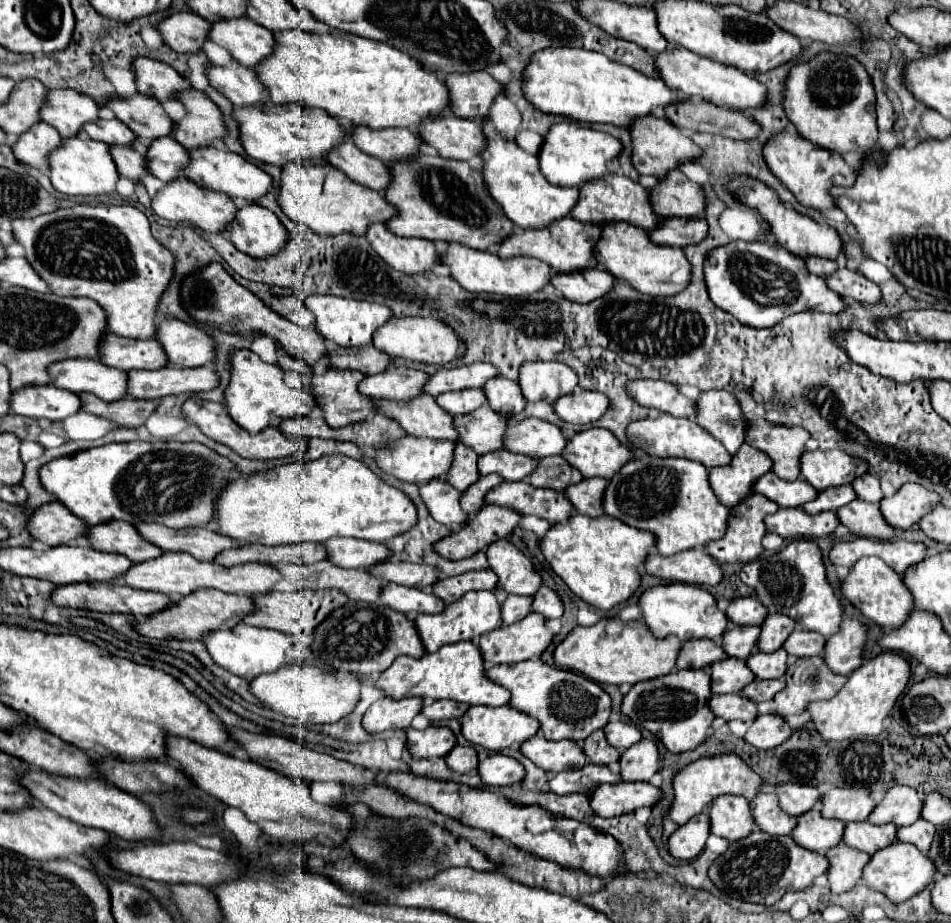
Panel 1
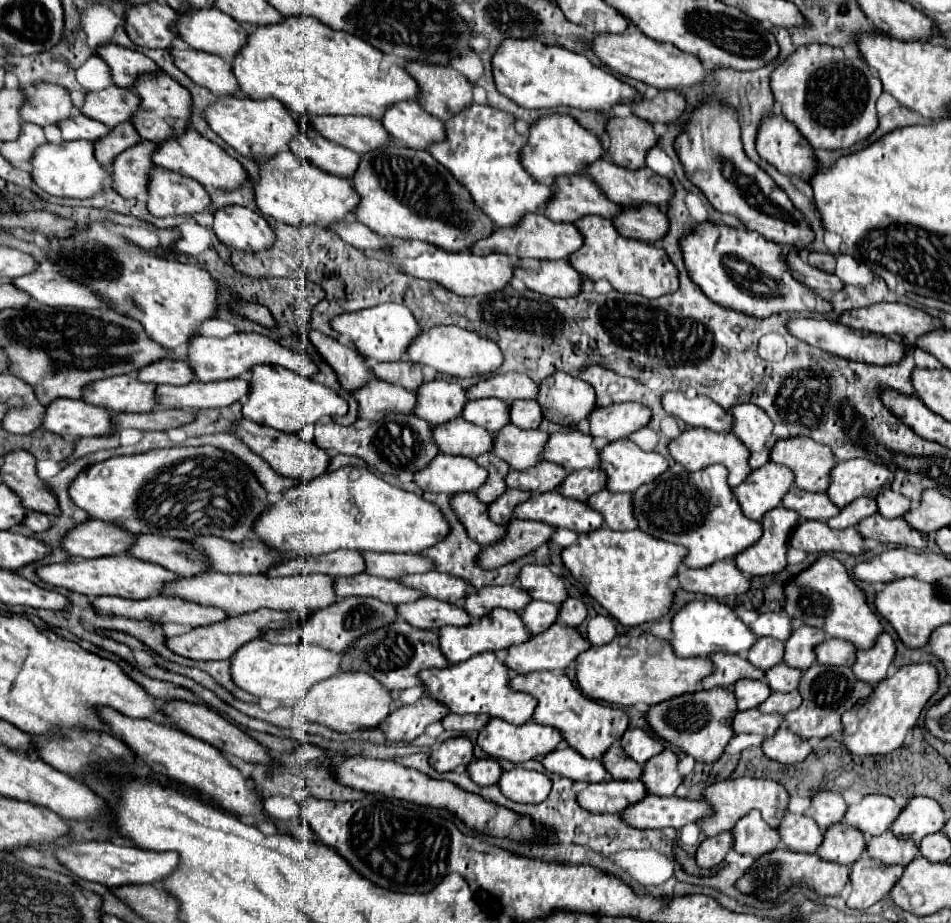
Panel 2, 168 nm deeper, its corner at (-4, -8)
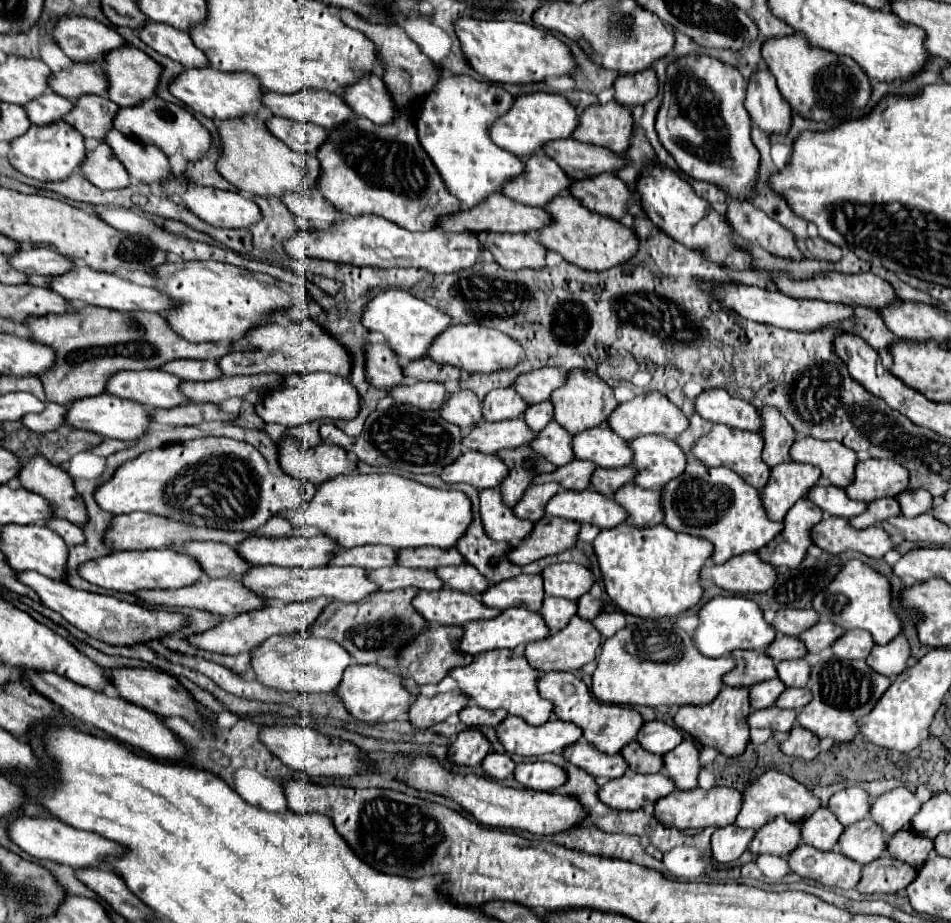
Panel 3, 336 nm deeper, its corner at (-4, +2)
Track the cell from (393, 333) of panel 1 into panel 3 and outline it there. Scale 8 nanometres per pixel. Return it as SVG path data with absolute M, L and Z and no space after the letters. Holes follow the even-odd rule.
M468 323L468 325L450 325L448 329L444 329L428 347L426 353L430 359L434 359L436 363L448 363L454 365L458 369L464 369L468 373L492 373L492 371L500 371L500 369L512 369L518 361L522 353L522 347L508 335L478 325L478 323Z

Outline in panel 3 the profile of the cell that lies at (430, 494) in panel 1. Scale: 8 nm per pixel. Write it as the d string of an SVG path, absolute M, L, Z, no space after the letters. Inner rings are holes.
M482 489L478 493L478 499L480 499L482 525L490 539L506 543L512 541L514 545L520 539L524 539L528 531L532 531L532 523L516 519L516 515L512 515L512 509L502 503L500 493L496 489Z

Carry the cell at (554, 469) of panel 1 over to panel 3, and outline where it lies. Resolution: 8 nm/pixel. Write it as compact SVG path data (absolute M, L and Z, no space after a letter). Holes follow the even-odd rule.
M628 465L628 467L616 467L616 469L594 469L592 479L590 479L590 487L606 497L612 497L614 491L622 485L626 485L628 481L632 481L632 475L636 471Z

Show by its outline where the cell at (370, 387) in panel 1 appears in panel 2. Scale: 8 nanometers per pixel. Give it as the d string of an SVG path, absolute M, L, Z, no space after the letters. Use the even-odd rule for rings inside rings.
M442 379L426 381L418 391L416 415L432 425L444 425L450 419L462 415L466 405L466 391L460 383L448 383Z

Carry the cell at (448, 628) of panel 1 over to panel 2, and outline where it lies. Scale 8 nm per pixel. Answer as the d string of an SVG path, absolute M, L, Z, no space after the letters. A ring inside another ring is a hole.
M494 609L492 613L484 615L478 621L472 621L466 627L442 627L440 629L440 647L450 663L462 663L484 651L500 651L500 649L508 649L512 645L520 645L520 643L528 641L530 637L532 637L532 633L526 629L526 625L522 623L518 613L512 613L508 609Z

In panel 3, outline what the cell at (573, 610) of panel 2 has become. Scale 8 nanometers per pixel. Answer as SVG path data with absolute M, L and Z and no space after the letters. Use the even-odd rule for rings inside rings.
M584 593L576 603L578 603L578 617L588 619L588 621L592 621L602 611L602 601L590 593Z

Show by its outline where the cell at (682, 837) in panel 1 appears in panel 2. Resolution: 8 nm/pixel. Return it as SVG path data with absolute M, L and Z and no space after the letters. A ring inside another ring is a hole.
M722 833L718 837L708 837L706 841L702 841L696 851L698 865L706 869L720 865L730 851L730 843L732 843L732 833Z

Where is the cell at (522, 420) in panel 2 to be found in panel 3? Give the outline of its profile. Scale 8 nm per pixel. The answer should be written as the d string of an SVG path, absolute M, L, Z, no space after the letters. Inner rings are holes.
M542 401L542 403L530 405L522 417L524 417L526 425L532 427L532 431L542 431L548 425L548 421L552 419L552 403Z

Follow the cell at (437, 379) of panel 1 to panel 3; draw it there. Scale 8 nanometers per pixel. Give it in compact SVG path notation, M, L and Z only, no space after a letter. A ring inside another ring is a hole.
M542 367L542 369L534 369L534 371L518 375L512 387L516 389L520 397L524 397L528 405L532 405L532 403L550 399L550 393L554 391L554 387L560 387L564 379L566 379L564 371L556 367Z

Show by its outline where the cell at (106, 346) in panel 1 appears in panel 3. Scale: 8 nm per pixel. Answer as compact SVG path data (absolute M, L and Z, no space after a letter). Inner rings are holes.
M174 359L170 363L164 363L160 369L180 377L182 381L210 381L210 379L222 375L218 369L218 363L212 359L208 359L208 361Z

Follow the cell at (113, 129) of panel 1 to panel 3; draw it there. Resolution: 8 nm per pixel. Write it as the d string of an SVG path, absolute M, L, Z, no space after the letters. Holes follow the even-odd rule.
M48 93L44 99L36 99L36 103L28 103L28 117L34 125L52 125L64 119L66 113L74 109L74 103L64 99L62 95Z

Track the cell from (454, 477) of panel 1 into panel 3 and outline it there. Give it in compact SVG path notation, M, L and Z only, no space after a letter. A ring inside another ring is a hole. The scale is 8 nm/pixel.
M526 447L502 449L496 455L508 465L508 475L500 483L498 491L502 495L502 501L510 507L512 507L512 503L516 503L516 499L520 499L520 491L524 491L524 487L528 487L532 483L532 475L556 469L552 463L548 463L540 455L528 451Z

